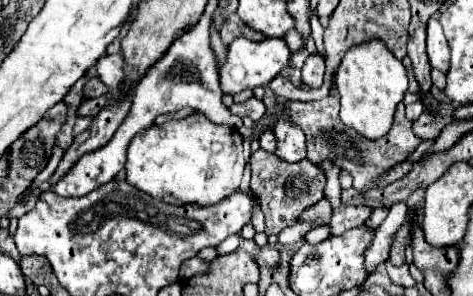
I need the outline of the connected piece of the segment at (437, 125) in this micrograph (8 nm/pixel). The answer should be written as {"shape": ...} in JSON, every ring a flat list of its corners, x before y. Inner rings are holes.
{"shape":[[440,104,438,112,424,110,418,122,414,122,414,132,418,132,418,138,424,138,424,142,436,140,442,128,454,120,452,112,454,112,452,104]]}

